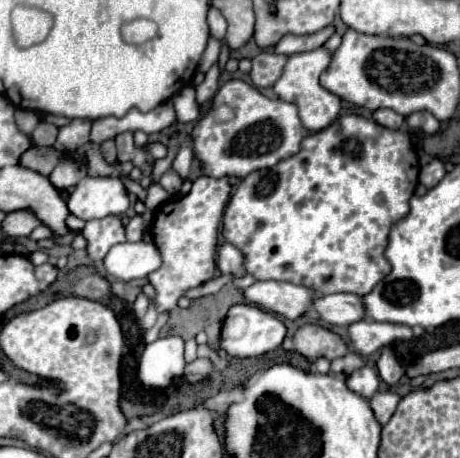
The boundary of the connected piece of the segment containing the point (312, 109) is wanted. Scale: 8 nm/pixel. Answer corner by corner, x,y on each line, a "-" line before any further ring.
325,47
313,49
309,53
295,53
295,55
291,55
287,59
285,71
283,71
281,79
273,87
273,91
275,91
275,95
279,99
295,103
299,107
299,117
301,117
305,129
309,129
309,131
321,131
321,129
325,129
325,125
331,125
337,119
339,111
341,111
341,99
337,95
329,93
319,83
319,75
329,67
331,59
333,59
333,55

